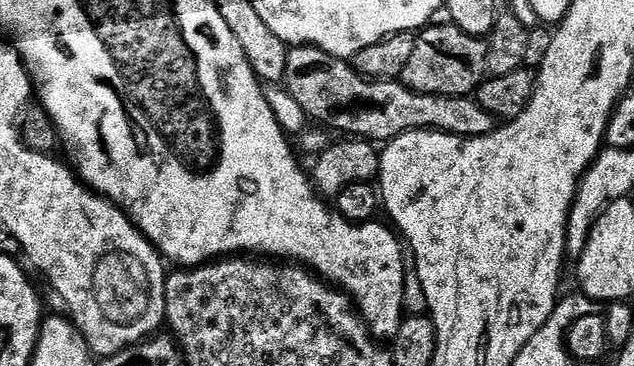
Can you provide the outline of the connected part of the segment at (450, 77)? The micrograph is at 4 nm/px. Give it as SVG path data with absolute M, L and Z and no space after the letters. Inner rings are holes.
M442 21L438 27L429 25L415 38L415 49L407 60L400 82L424 95L472 96L487 78L486 40L463 33L463 29Z

